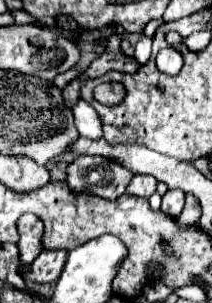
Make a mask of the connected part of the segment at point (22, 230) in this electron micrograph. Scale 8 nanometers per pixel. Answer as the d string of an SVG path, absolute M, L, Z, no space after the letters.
M39 218L33 220L23 220L19 226L19 250L21 250L21 264L31 264L31 260L35 260L35 256L39 254L39 250L43 250L41 246L41 236L43 236L43 224Z

